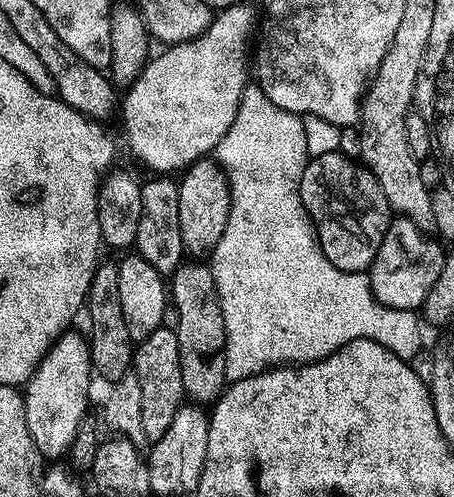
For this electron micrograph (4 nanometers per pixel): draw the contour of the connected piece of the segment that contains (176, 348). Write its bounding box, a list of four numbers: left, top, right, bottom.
[132,327,184,443]

